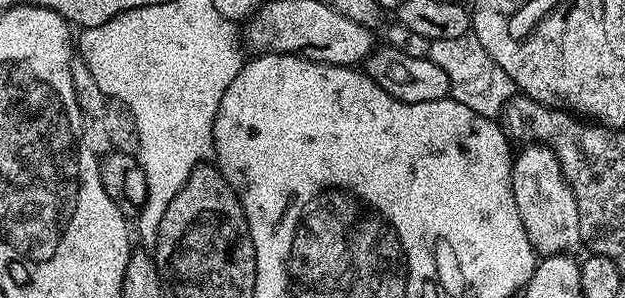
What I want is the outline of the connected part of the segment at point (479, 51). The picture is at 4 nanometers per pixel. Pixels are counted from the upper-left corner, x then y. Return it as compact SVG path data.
M474 32L457 36L456 39L439 39L431 42L428 57L448 76L452 100L464 103L465 107L476 111L477 114L496 118L516 94L512 79L493 62Z

